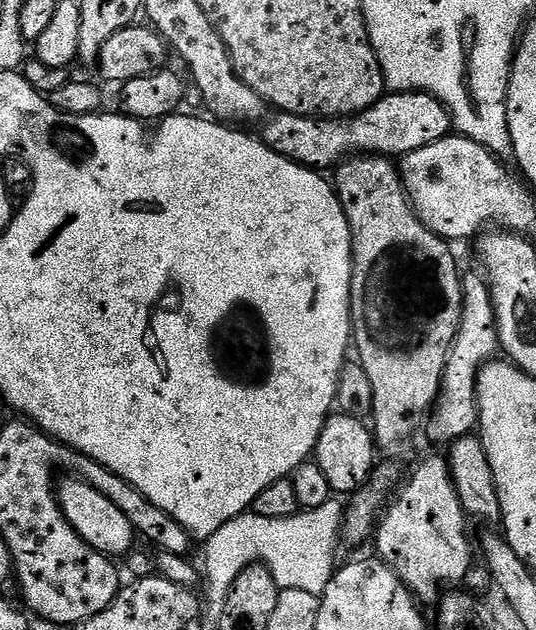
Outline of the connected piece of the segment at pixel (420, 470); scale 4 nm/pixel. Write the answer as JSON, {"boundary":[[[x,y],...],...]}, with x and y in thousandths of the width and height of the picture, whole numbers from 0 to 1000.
{"boundary":[[[825,721],[778,737],[756,767],[757,760],[705,825],[696,851],[698,879],[741,910],[784,959],[812,960],[830,935],[862,927],[856,924],[877,910],[886,881],[890,887],[890,868],[879,863],[871,844],[875,819],[853,789],[841,743]]]}

